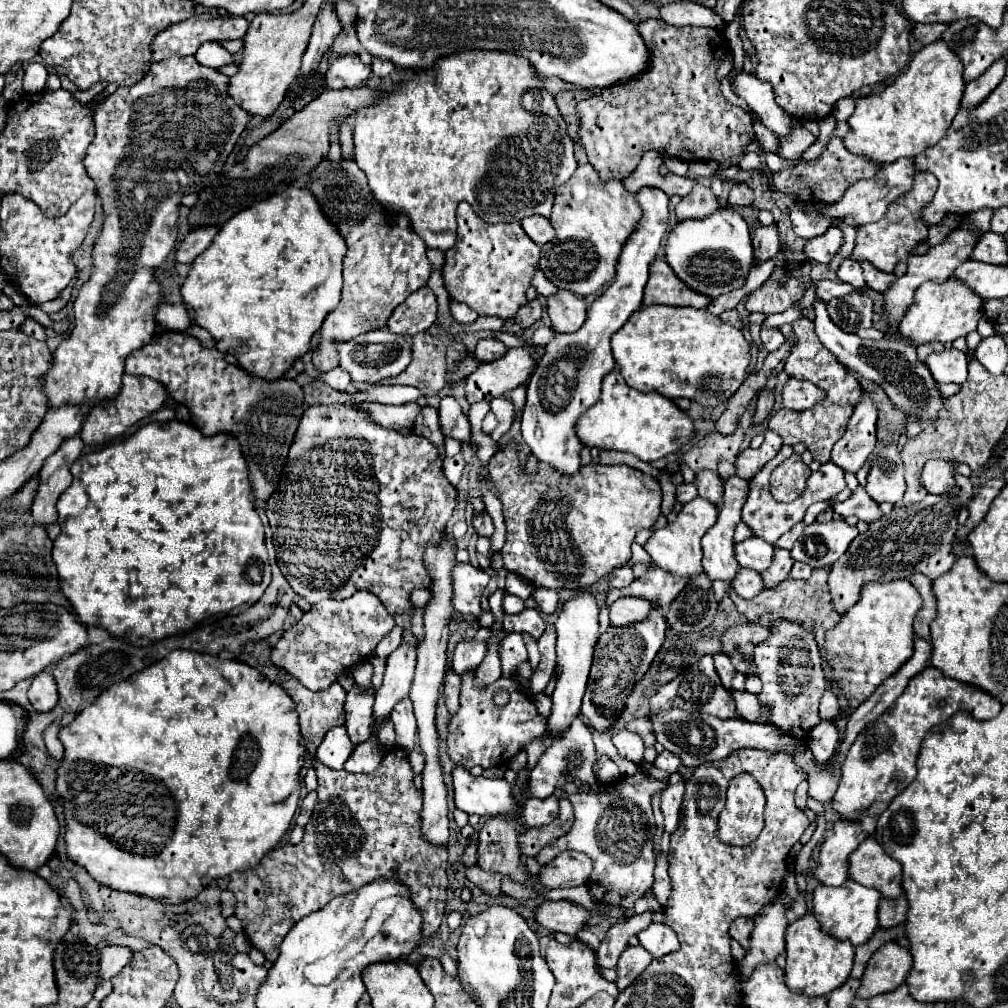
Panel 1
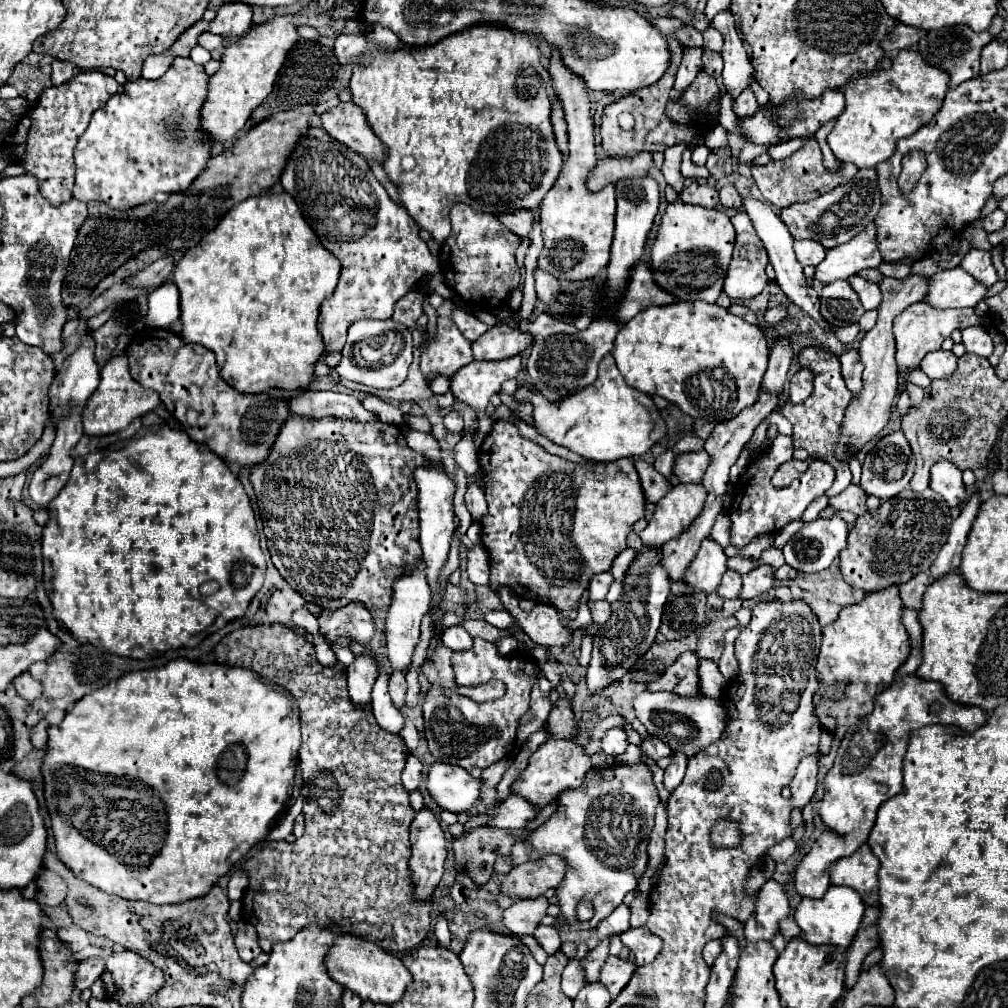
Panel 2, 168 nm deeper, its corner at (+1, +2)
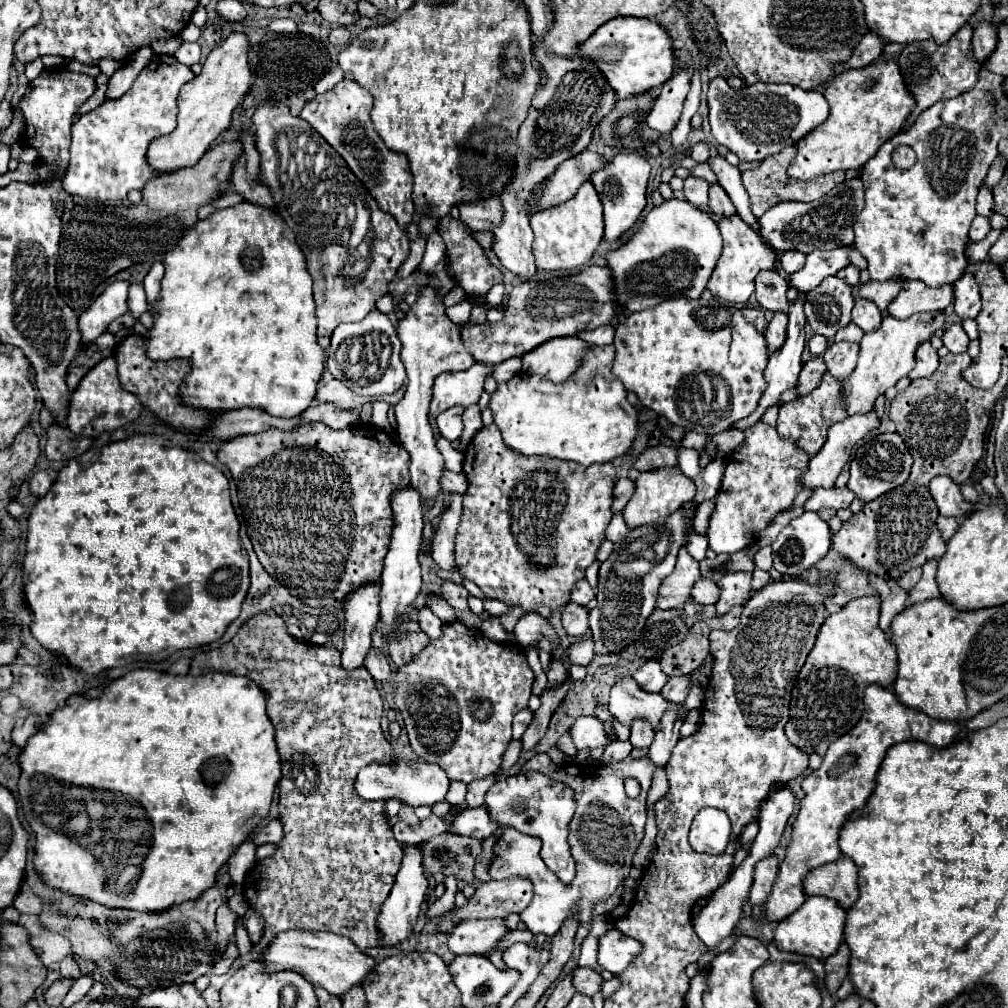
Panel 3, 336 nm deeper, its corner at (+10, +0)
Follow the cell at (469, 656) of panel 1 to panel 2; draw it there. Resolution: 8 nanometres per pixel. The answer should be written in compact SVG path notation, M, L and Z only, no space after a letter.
M450 626L444 628L442 642L452 650L468 650L472 646L472 636L462 626Z

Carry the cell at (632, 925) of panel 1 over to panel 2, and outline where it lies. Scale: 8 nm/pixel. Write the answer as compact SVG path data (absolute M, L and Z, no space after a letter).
M610 938L602 940L598 944L598 948L590 950L582 962L582 970L584 970L584 978L586 978L586 984L594 984L598 982L598 974L600 974L600 968L602 968L602 962L608 958L608 944L610 944Z

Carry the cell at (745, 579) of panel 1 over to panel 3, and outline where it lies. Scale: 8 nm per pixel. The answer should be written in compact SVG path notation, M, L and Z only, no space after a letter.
M697 580L697 584L691 590L691 598L699 604L717 604L717 596L721 592L717 592L717 584L713 580Z

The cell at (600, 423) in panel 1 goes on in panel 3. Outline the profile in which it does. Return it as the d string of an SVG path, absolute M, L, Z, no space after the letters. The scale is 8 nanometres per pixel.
M593 346L585 354L581 368L565 384L551 384L543 376L531 376L527 372L519 372L509 382L497 384L495 394L491 394L489 408L493 410L493 420L499 426L505 444L525 456L551 456L573 460L583 466L611 462L617 456L623 456L637 436L637 410L627 402L623 384L611 374L613 356L613 346Z

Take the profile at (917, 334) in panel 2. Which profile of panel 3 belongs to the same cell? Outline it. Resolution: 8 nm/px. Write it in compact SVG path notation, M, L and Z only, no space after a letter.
M945 312L913 314L911 318L905 318L905 320L885 316L877 332L869 332L863 336L857 368L851 374L851 378L843 382L847 412L849 414L869 412L879 394L883 394L887 388L893 388L901 378L905 378L911 372L911 368L915 366L915 352L921 346L921 342L929 342L935 336L935 332L945 326L947 326Z

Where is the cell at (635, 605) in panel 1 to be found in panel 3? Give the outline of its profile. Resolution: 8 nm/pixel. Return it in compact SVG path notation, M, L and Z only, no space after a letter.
M569 602L563 610L563 628L569 636L583 636L589 630L589 608Z

